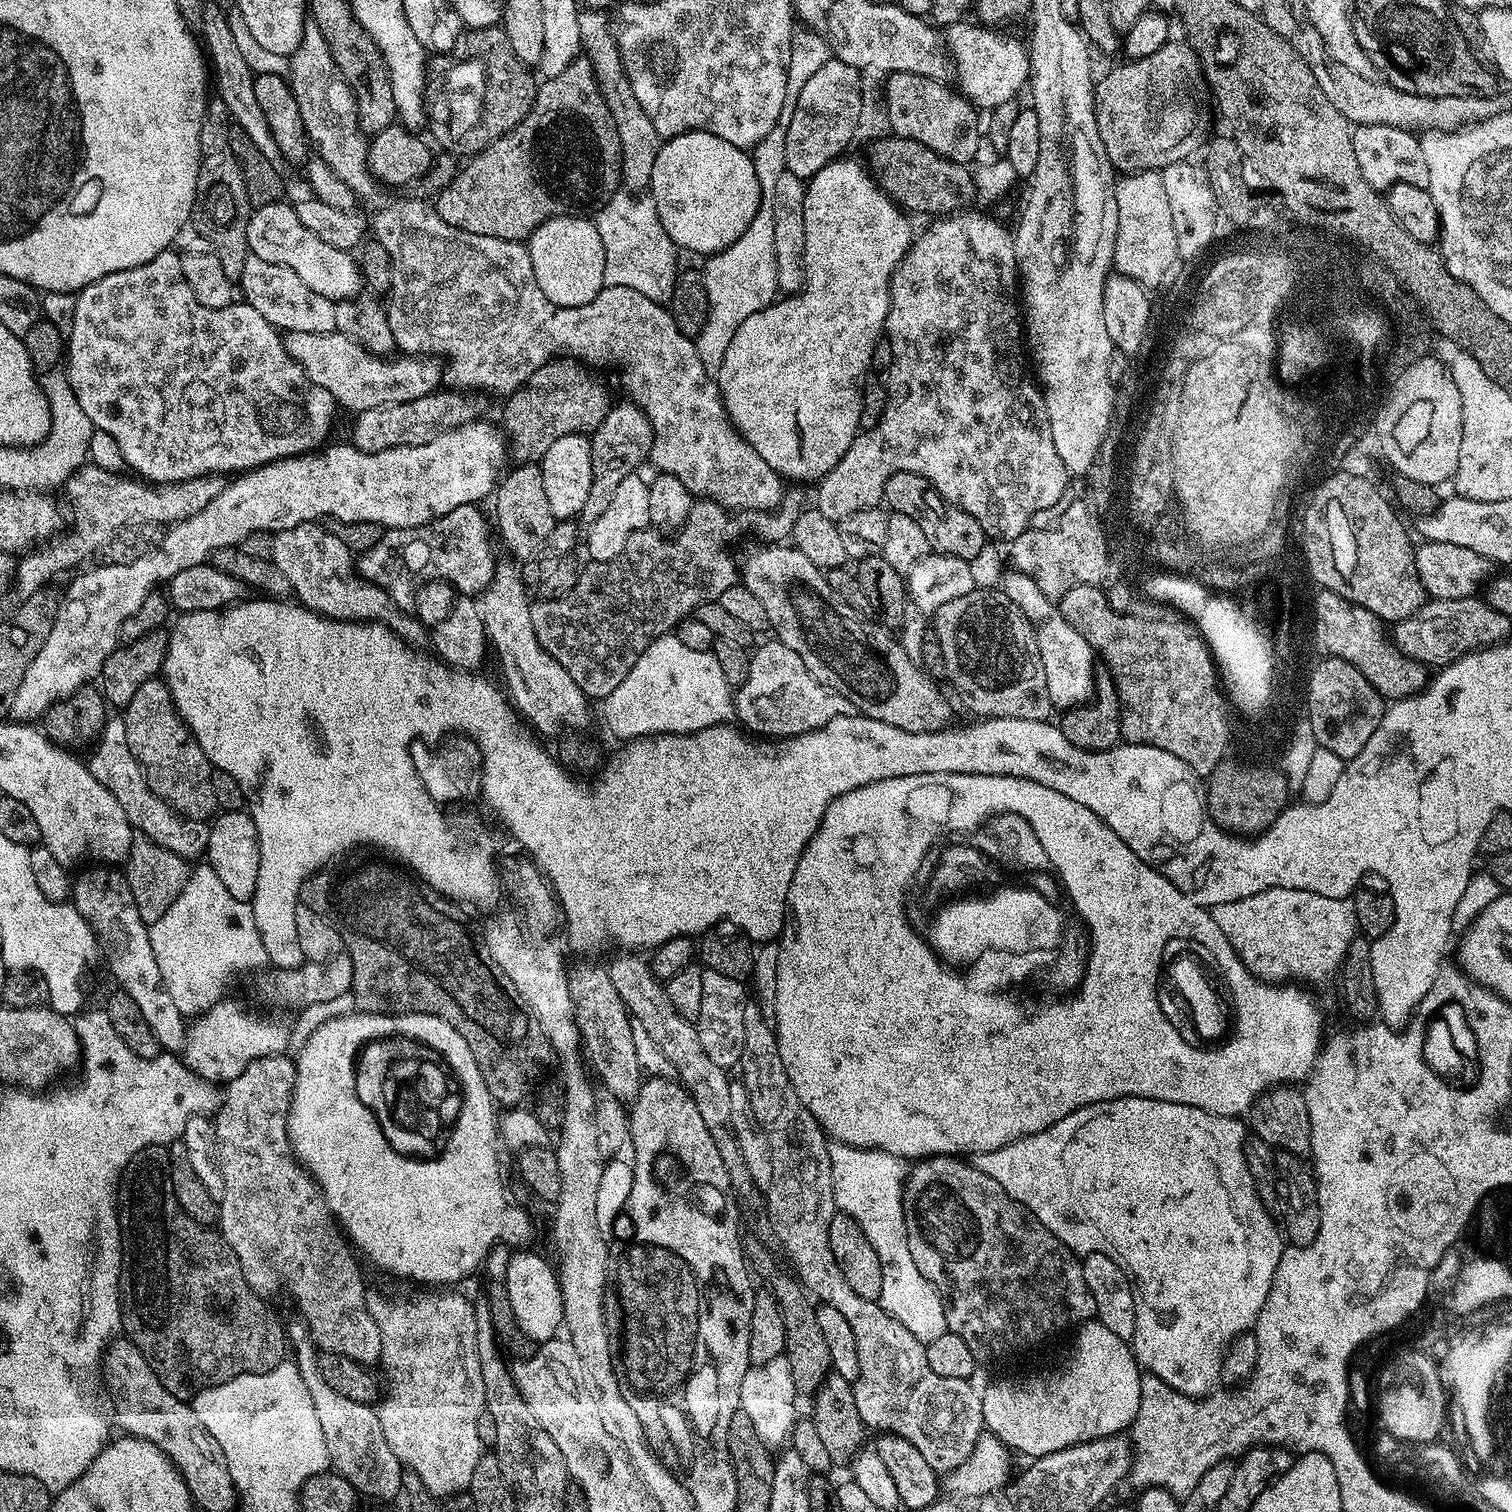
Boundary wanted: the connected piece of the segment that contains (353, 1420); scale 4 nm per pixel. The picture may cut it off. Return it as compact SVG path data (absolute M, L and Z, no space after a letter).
M303 1322L288 1324L286 1336L296 1347L294 1363L302 1376L302 1382L314 1402L314 1411L318 1414L318 1423L322 1425L322 1438L326 1438L326 1450L335 1475L346 1478L361 1497L373 1496L376 1500L392 1500L401 1495L404 1487L405 1469L400 1460L390 1450L386 1434L382 1434L382 1422L378 1422L376 1408L371 1404L350 1402L342 1394L330 1390L318 1370L318 1349L308 1334L308 1326Z

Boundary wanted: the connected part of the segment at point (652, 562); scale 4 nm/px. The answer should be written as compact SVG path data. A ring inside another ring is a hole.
M714 500L693 503L691 510L688 511L688 520L684 527L675 533L676 540L664 540L665 533L651 526L638 530L634 534L630 534L630 539L626 541L626 546L622 546L622 554L618 554L618 558L610 558L606 562L594 560L585 563L585 568L583 565L579 569L574 586L566 595L558 597L557 600L541 600L539 598L532 600L530 622L534 625L534 634L538 638L542 650L546 650L546 654L550 654L550 658L557 660L562 666L562 670L566 670L566 674L570 674L570 678L574 678L574 682L578 682L578 686L584 691L589 701L602 702L607 696L614 694L614 690L620 685L622 678L626 678L626 674L630 674L630 670L634 670L634 662L638 662L638 658L642 658L646 646L650 646L658 638L669 635L681 620L689 619L701 604L719 601L721 594L730 590L730 586L737 584L736 560L732 557L732 552L728 547L731 546L732 540L739 538L740 532L736 528L728 528L728 516L729 513Z

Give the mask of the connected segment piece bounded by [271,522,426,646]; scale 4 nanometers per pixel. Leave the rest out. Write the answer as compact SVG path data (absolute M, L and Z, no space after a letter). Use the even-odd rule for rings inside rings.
M323 523L299 524L290 530L282 530L273 535L272 541L272 564L286 574L295 599L303 607L332 620L387 624L401 640L413 646L420 646L423 640L425 643L425 625L397 608L378 585L363 580L359 571L354 570L354 553L348 549L346 542L334 538Z

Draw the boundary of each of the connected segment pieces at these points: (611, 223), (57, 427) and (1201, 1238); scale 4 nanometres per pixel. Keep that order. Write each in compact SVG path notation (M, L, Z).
M632 190L615 192L610 198L610 202L606 202L606 206L602 206L600 211L595 213L594 223L598 230L598 238L602 238L602 254L611 257L614 252L612 244L616 244L616 256L614 252L614 272L616 268L616 276L609 275L607 277L607 287L626 286L630 290L636 290L640 294L646 295L651 301L661 306L669 303L668 300L676 288L676 280L678 284L678 272L676 276L678 247L671 240L670 235L666 234L662 222L659 221L655 198L650 194L637 194Z
M53 370L47 373L43 377L42 387L50 406L50 430L44 441L30 452L34 478L42 486L56 483L63 486L89 459L88 447L92 444L94 429L90 418L86 418L82 411L82 406L78 406L78 398L68 385L67 375L63 371Z
M1123 1096L1122 1098L1114 1098L1106 1102L1094 1102L1085 1108L1074 1110L1070 1114L1066 1114L1066 1118L1062 1118L1056 1124L1051 1124L1046 1130L1042 1130L1033 1136L1023 1136L1021 1140L1016 1140L1012 1144L1002 1146L998 1150L990 1150L989 1152L979 1153L975 1157L974 1163L986 1174L990 1174L990 1178L994 1178L994 1182L998 1182L998 1186L1002 1186L1002 1190L1006 1190L1006 1194L1010 1194L1010 1198L1014 1198L1021 1206L1027 1208L1028 1211L1036 1215L1036 1220L1042 1222L1042 1226L1046 1226L1046 1230L1050 1230L1050 1234L1054 1234L1060 1239L1071 1252L1075 1252L1077 1256L1083 1258L1090 1254L1106 1254L1106 1258L1113 1260L1119 1268L1123 1268L1128 1273L1136 1293L1136 1325L1134 1326L1134 1334L1130 1341L1130 1347L1133 1354L1140 1354L1140 1358L1144 1360L1148 1367L1156 1369L1171 1384L1176 1384L1177 1388L1182 1388L1185 1392L1199 1392L1202 1396L1207 1396L1221 1383L1216 1376L1217 1368L1220 1368L1220 1352L1224 1352L1224 1344L1228 1344L1228 1339L1233 1332L1238 1332L1240 1328L1244 1328L1245 1324L1251 1323L1252 1317L1256 1315L1257 1308L1264 1305L1266 1298L1270 1294L1270 1286L1274 1282L1274 1274L1278 1270L1278 1262L1282 1258L1286 1247L1285 1237L1282 1235L1282 1228L1279 1223L1272 1221L1269 1205L1260 1201L1258 1190L1254 1186L1254 1178L1250 1178L1250 1170L1246 1166L1246 1154L1244 1153L1244 1142L1246 1139L1246 1124L1243 1119L1234 1116L1219 1116L1218 1114L1210 1114L1206 1110L1198 1110L1198 1106L1186 1106L1178 1102L1162 1102L1154 1098L1138 1098L1137 1096Z

